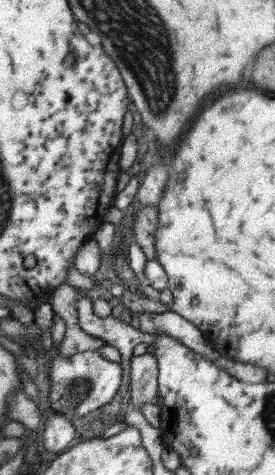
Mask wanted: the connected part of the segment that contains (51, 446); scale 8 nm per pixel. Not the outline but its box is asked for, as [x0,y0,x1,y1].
[43,414,75,453]

